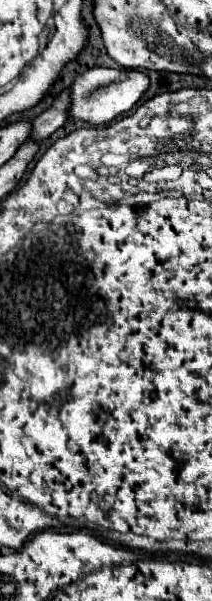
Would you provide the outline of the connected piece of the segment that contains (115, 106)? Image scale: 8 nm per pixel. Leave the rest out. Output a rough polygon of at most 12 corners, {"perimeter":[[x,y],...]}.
{"perimeter":[[90,68],[70,86],[68,118],[106,126],[150,80],[140,70]]}

